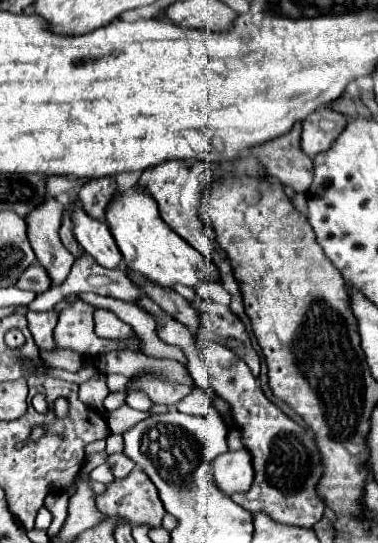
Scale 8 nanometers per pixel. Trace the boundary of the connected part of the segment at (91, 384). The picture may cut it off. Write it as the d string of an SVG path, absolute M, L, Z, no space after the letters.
M98 371L86 383L80 385L80 401L96 411L104 411L102 401L106 399L108 393L110 391L106 387L106 373L102 373L102 371Z

